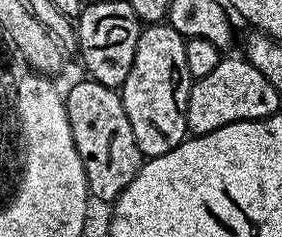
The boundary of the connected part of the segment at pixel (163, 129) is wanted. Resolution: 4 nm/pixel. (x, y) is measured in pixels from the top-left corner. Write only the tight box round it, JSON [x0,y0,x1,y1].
[120,23,192,158]

